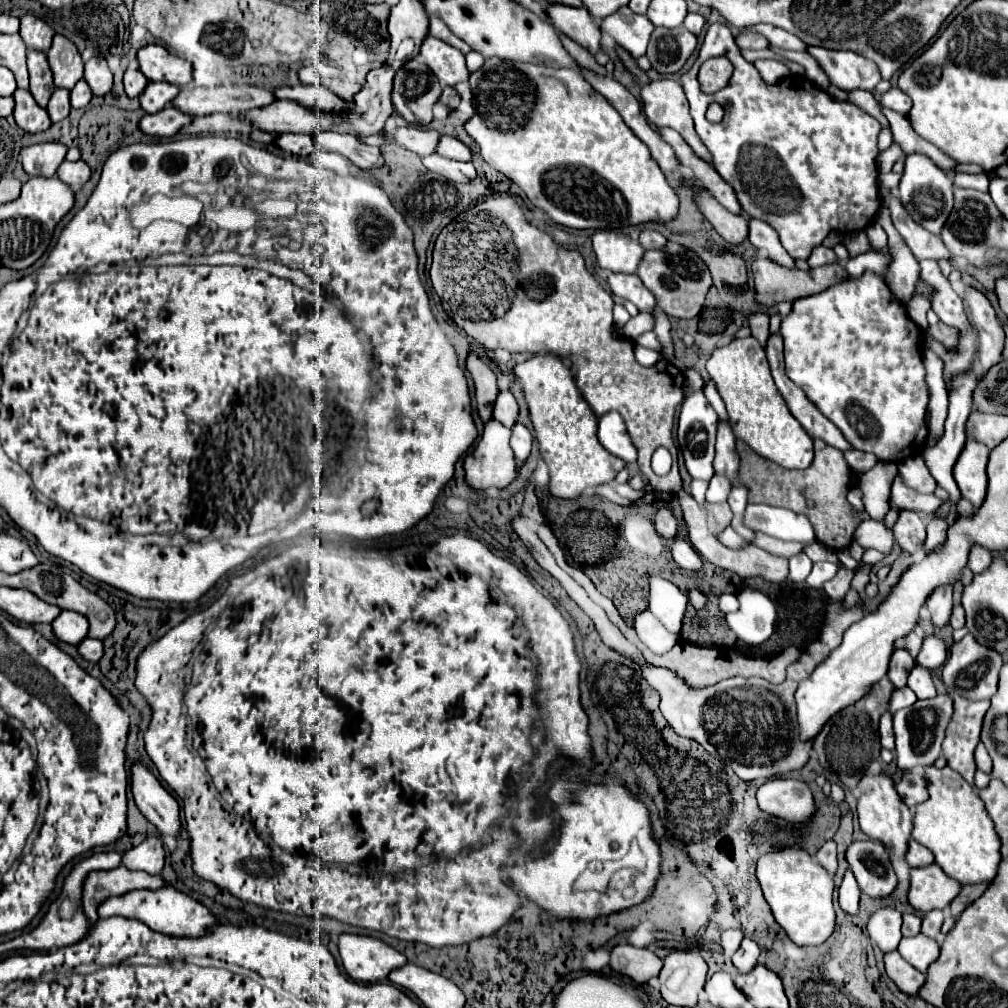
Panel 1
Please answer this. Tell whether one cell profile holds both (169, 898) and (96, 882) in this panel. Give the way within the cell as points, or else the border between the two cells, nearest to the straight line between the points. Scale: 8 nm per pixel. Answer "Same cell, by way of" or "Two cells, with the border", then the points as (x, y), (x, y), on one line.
Two cells, with the border (98, 911), (101, 903), (104, 903), (111, 897), (120, 897), (125, 893), (141, 889), (159, 890), (164, 889), (164, 886), (170, 886)

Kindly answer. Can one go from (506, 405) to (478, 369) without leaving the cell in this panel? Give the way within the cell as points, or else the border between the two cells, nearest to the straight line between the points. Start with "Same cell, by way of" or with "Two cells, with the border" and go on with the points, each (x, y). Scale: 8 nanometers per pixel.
Two cells, with the border (493, 419), (492, 410), (494, 409), (496, 398), (499, 396), (500, 390), (502, 388)

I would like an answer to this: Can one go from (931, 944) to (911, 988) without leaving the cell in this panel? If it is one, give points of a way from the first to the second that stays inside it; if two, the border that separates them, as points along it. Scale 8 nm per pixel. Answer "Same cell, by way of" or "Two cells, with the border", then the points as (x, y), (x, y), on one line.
Two cells, with the border (898, 950), (901, 957), (907, 963), (910, 963), (921, 973), (926, 974)

